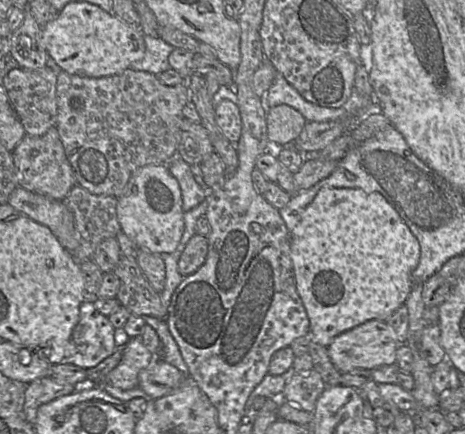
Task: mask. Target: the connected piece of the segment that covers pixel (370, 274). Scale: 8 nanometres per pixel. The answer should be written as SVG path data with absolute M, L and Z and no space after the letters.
M360 188L320 189L290 232L295 285L310 321L311 340L328 347L336 336L358 325L372 319L386 321L406 302L420 254L418 239L380 193Z

